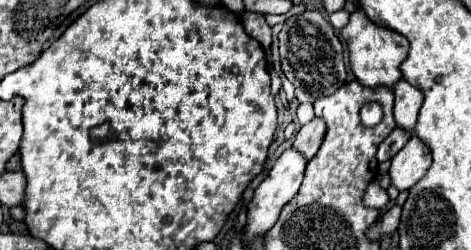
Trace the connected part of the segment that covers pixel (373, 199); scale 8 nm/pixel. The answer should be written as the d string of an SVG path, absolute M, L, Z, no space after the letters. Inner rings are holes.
M377 178L373 182L369 182L369 186L365 188L365 194L363 194L363 204L369 206L369 208L377 208L377 210L383 210L389 202L389 196L387 196L387 190L383 190L377 182Z

